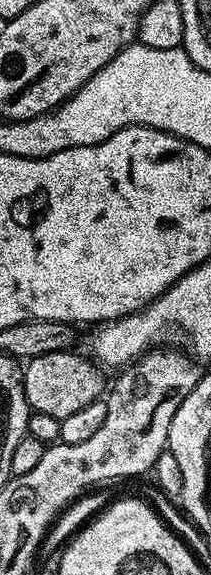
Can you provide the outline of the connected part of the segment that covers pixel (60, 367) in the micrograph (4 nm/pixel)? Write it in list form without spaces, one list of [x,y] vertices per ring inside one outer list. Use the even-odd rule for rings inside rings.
[[[55,351],[28,358],[23,365],[25,370],[23,387],[30,410],[51,415],[62,421],[67,419],[67,415],[72,415],[82,407],[102,400],[107,389],[107,377],[106,381],[104,377],[106,374],[96,364],[86,361],[77,354],[77,351]]]

